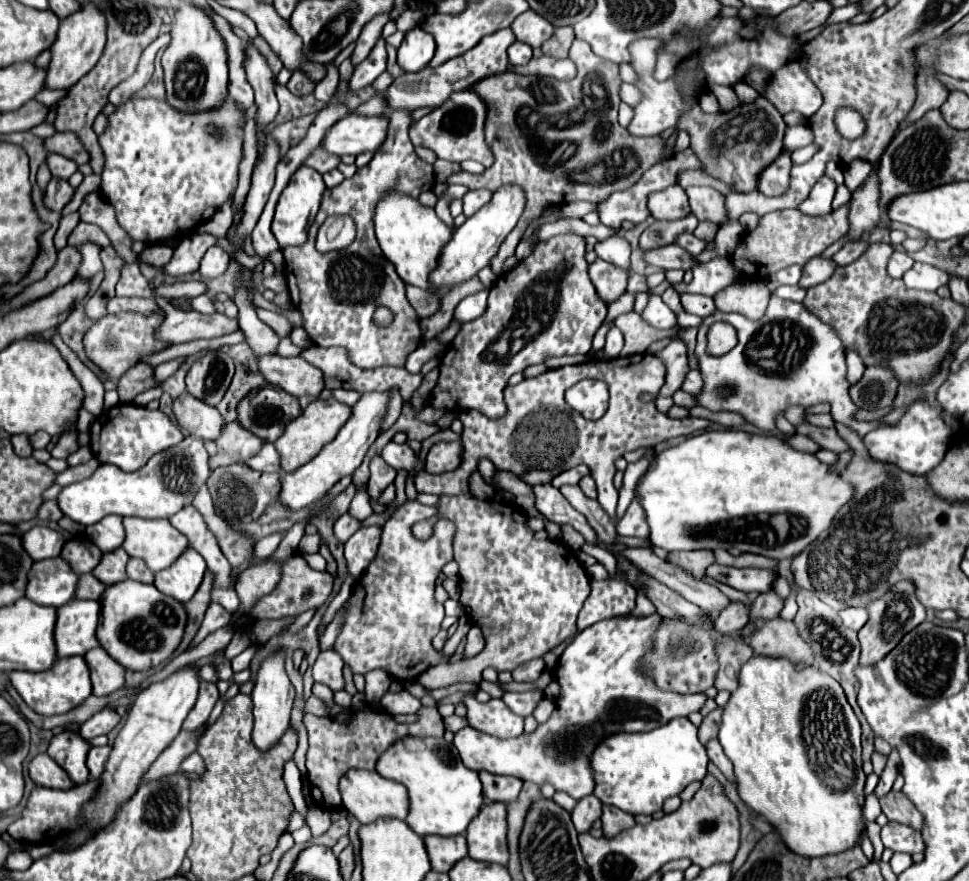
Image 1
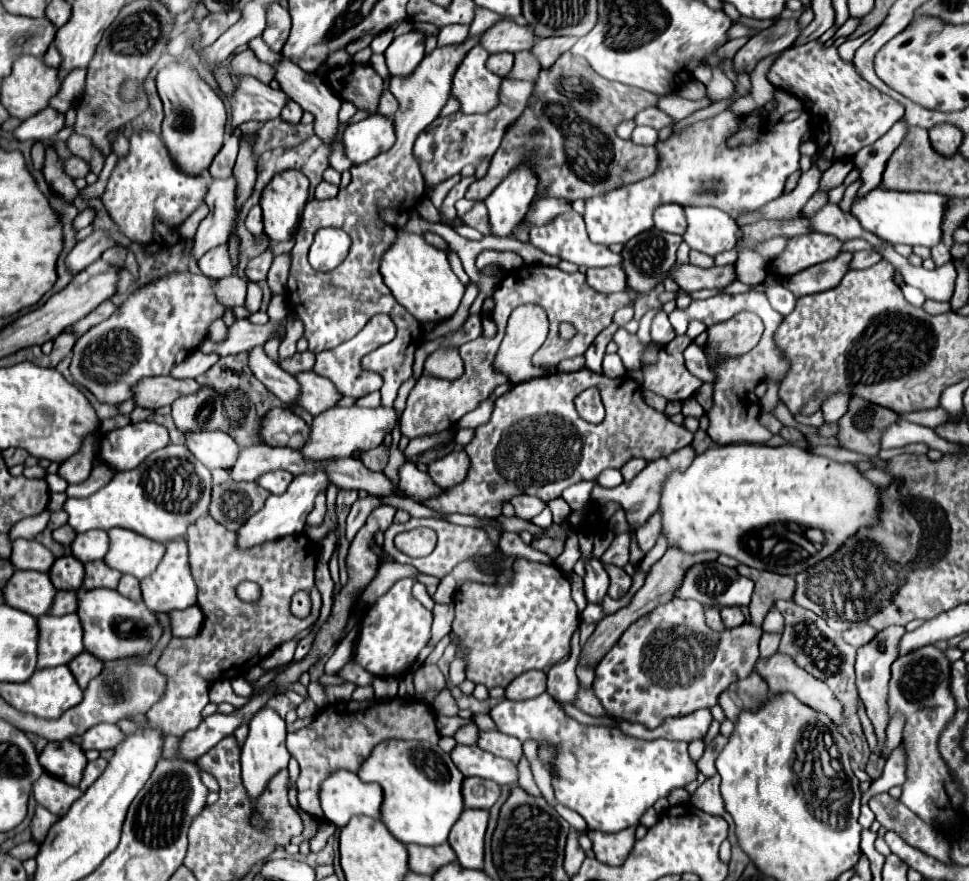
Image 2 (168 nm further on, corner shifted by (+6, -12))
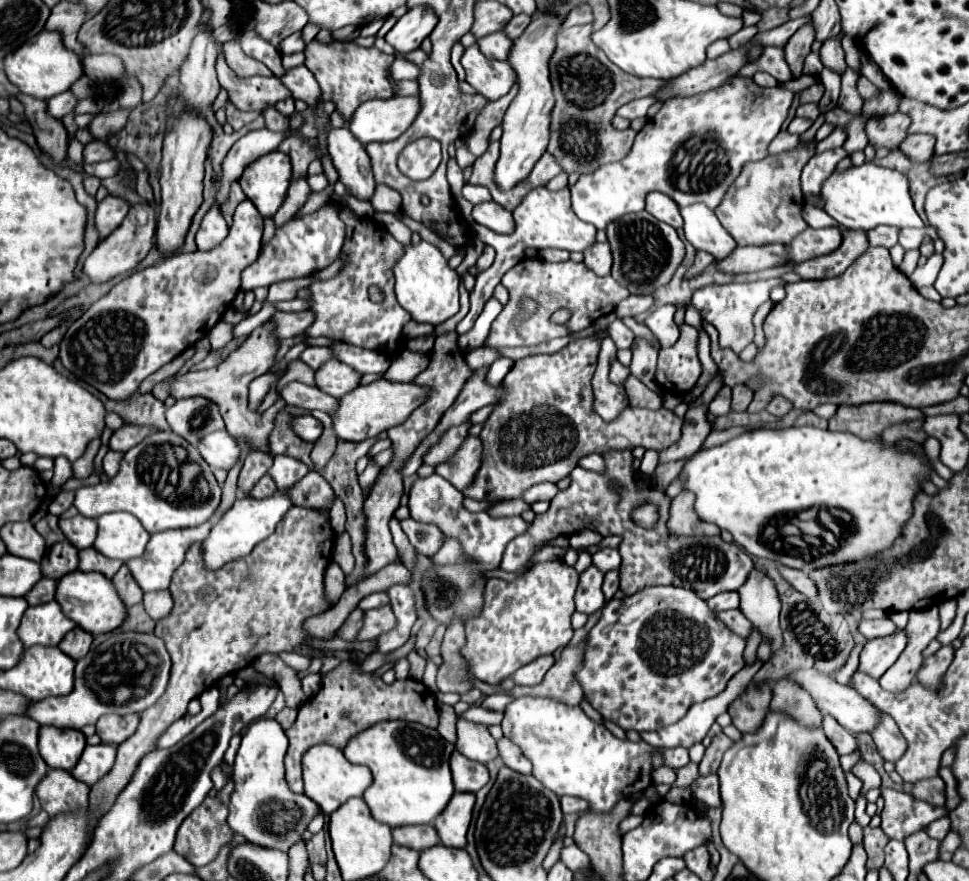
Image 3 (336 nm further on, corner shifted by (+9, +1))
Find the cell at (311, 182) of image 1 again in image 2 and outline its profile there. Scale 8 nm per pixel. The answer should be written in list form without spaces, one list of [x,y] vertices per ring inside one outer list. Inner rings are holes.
[[[287,170],[277,174],[263,190],[261,208],[265,234],[273,242],[287,242],[297,232],[301,212],[309,202],[309,180],[297,172]]]

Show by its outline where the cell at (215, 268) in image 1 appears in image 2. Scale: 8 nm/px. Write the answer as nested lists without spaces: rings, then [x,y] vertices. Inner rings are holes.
[[[217,246],[213,250],[209,250],[209,254],[205,254],[199,260],[199,268],[207,278],[225,278],[233,272],[231,262],[229,262],[229,254],[225,254],[225,246]]]

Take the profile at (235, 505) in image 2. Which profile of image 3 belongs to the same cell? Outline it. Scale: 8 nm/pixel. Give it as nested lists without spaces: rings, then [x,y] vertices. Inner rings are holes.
[[[264,475],[260,481],[258,481],[258,485],[252,489],[252,497],[256,497],[256,499],[266,499],[266,497],[272,497],[274,493],[276,493],[276,483],[274,483],[274,479],[270,477],[270,475]]]

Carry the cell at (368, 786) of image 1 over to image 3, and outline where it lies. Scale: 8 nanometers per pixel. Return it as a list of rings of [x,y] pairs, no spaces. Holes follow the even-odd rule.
[[[312,745],[302,757],[302,779],[304,779],[304,793],[314,799],[326,815],[338,809],[350,797],[362,797],[364,789],[372,783],[372,773],[364,765],[350,763],[342,751],[334,745]]]

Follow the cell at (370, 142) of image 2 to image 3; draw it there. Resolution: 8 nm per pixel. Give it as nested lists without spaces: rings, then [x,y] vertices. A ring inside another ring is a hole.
[[[418,95],[372,99],[356,109],[350,131],[362,145],[372,141],[392,141],[414,123],[420,109],[422,101]]]

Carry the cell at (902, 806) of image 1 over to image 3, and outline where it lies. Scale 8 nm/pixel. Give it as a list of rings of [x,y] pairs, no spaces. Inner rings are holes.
[[[824,717],[824,733],[830,739],[830,743],[834,745],[834,749],[840,755],[852,753],[856,749],[856,739],[850,731],[846,731],[842,725],[838,725],[838,721],[834,717]]]

